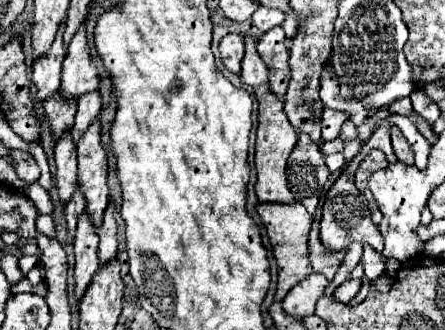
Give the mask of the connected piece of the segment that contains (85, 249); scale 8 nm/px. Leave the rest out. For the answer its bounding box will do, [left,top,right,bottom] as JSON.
[75,212,99,298]

